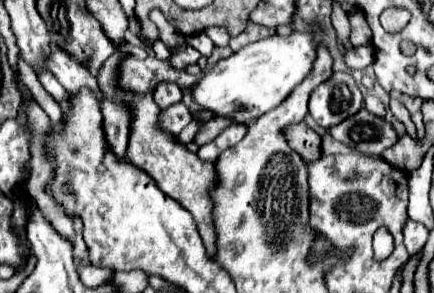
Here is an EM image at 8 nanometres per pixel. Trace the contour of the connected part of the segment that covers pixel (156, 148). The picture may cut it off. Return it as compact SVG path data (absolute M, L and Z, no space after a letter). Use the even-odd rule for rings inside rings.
M117 48L115 54L105 60L105 64L101 66L101 70L97 74L99 88L101 88L101 92L105 94L107 100L129 102L129 106L133 106L133 126L129 130L127 162L131 162L133 166L145 170L167 196L171 196L187 212L191 212L191 216L193 216L193 220L195 220L195 224L199 228L201 240L203 240L203 244L207 248L207 254L213 256L215 230L213 230L213 220L211 220L211 200L209 200L209 194L207 194L209 186L213 186L213 180L215 180L213 164L199 160L199 156L193 154L177 138L173 138L173 134L161 134L161 130L157 130L157 114L161 114L161 108L155 104L153 94L125 92L125 90L119 88L119 66L127 56L129 56L127 52L121 52Z

